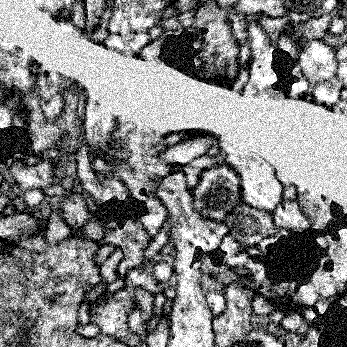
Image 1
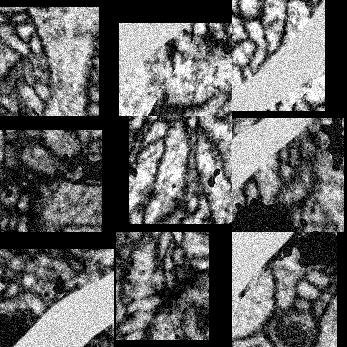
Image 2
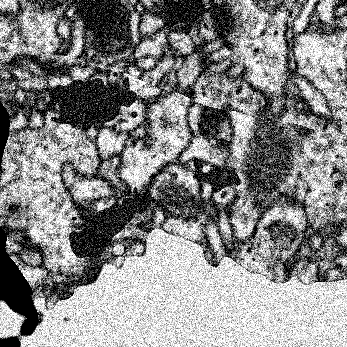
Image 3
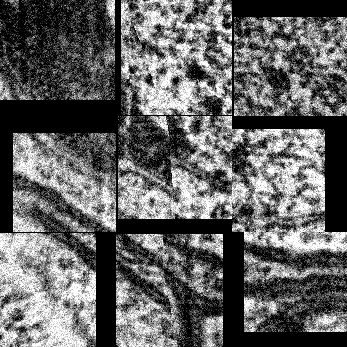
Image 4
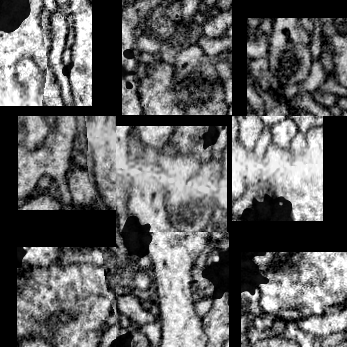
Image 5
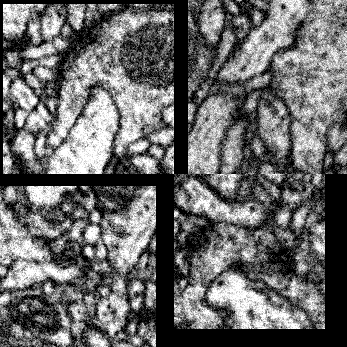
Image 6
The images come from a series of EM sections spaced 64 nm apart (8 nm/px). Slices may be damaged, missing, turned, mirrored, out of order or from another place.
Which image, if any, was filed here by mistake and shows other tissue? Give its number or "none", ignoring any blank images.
4

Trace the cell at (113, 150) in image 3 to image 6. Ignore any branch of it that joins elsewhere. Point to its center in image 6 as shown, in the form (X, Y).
(20, 89)

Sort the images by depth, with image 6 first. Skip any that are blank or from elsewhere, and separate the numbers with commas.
6, 2, 5, 1, 3

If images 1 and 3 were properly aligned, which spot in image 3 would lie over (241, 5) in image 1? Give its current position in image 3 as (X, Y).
(170, 51)

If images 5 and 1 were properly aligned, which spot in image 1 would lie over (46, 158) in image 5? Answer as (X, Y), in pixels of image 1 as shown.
(37, 171)

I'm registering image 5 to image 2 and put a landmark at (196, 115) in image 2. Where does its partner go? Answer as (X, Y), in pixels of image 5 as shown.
(313, 326)

